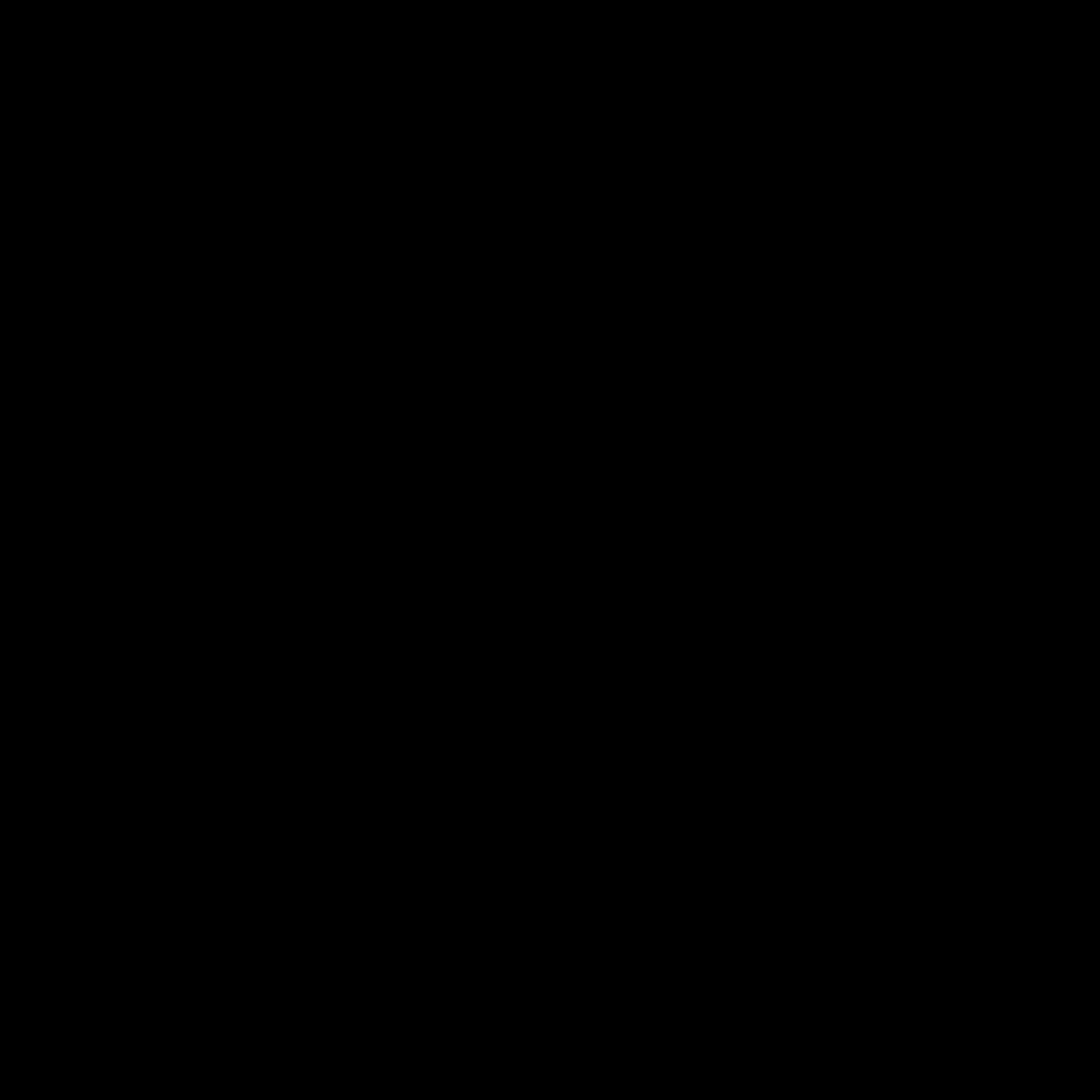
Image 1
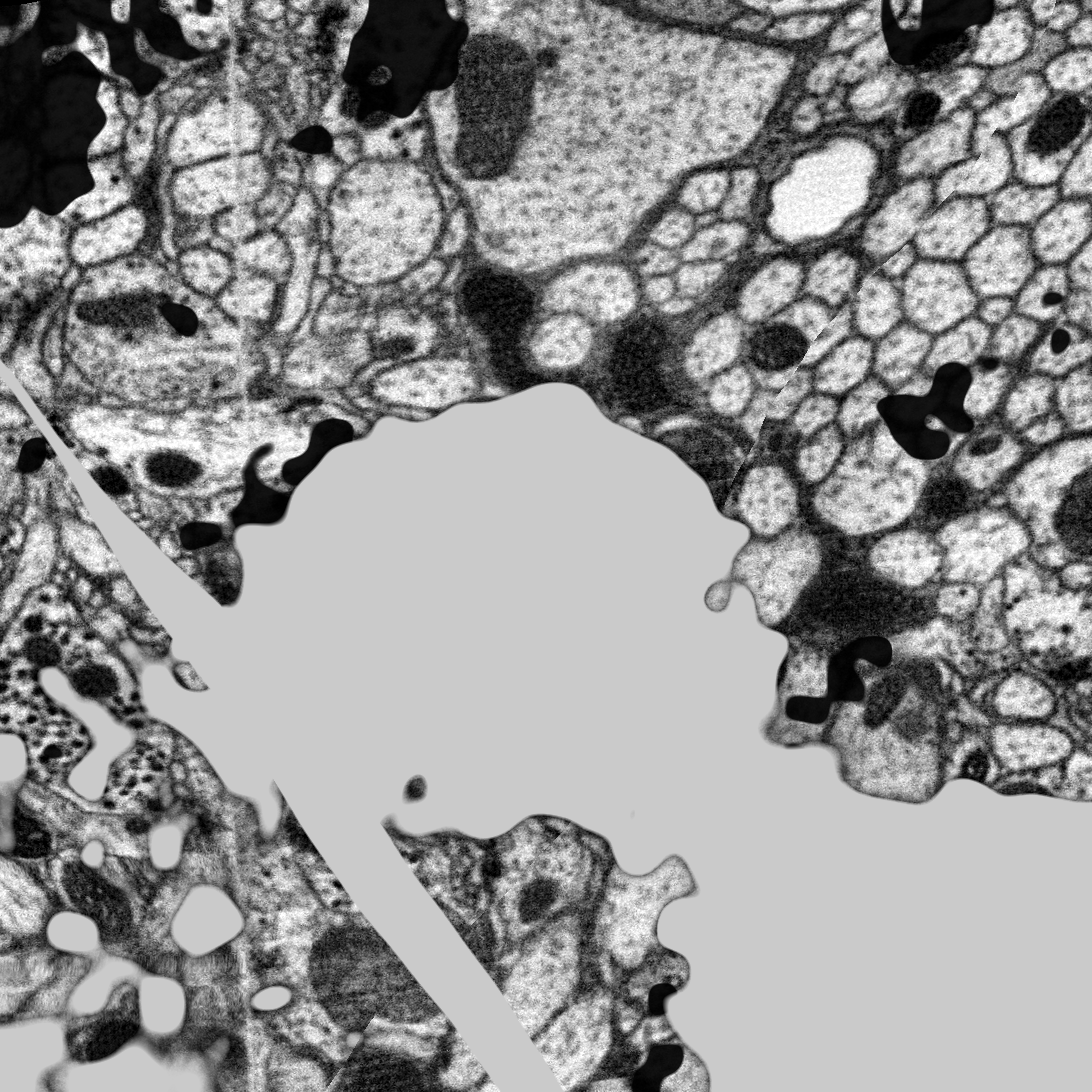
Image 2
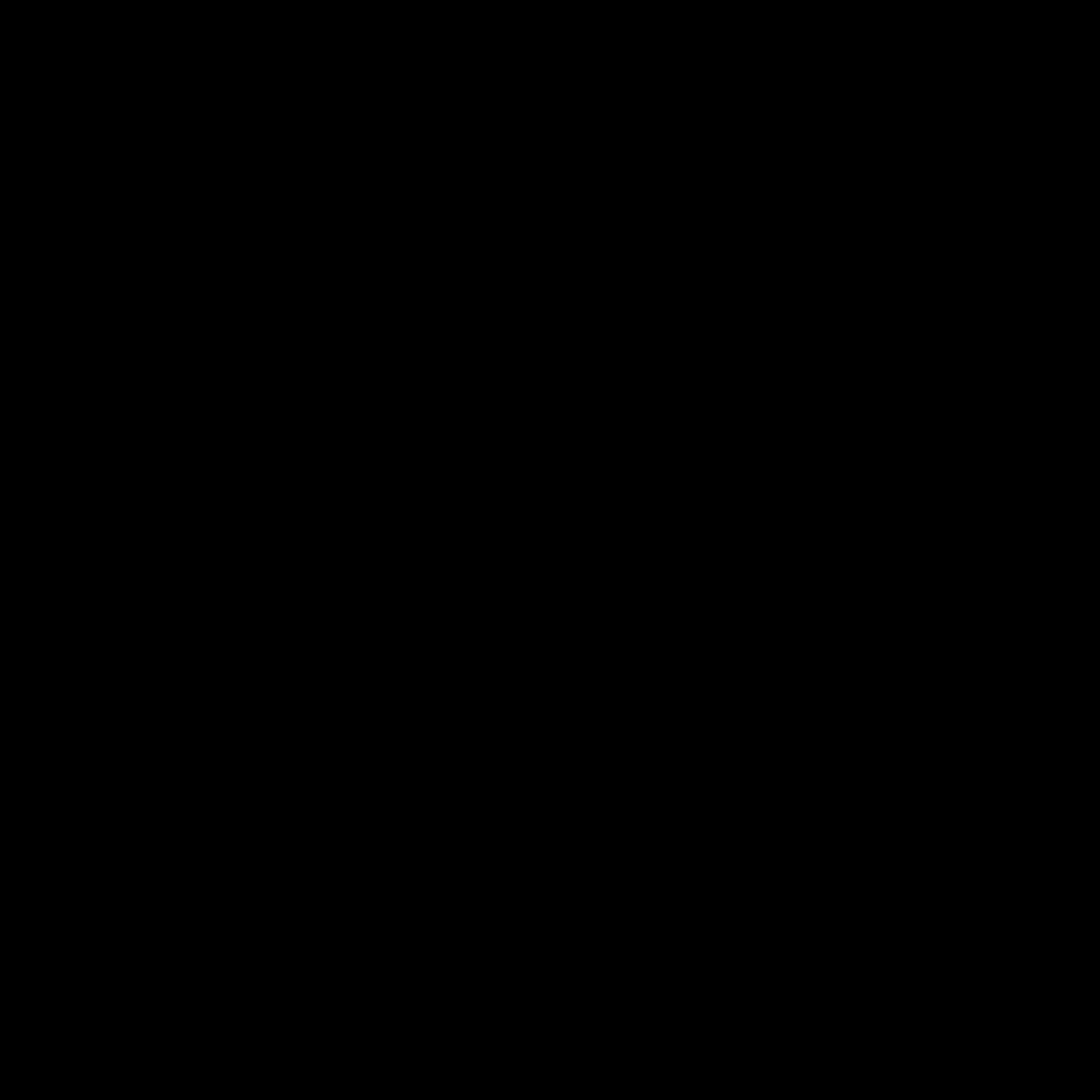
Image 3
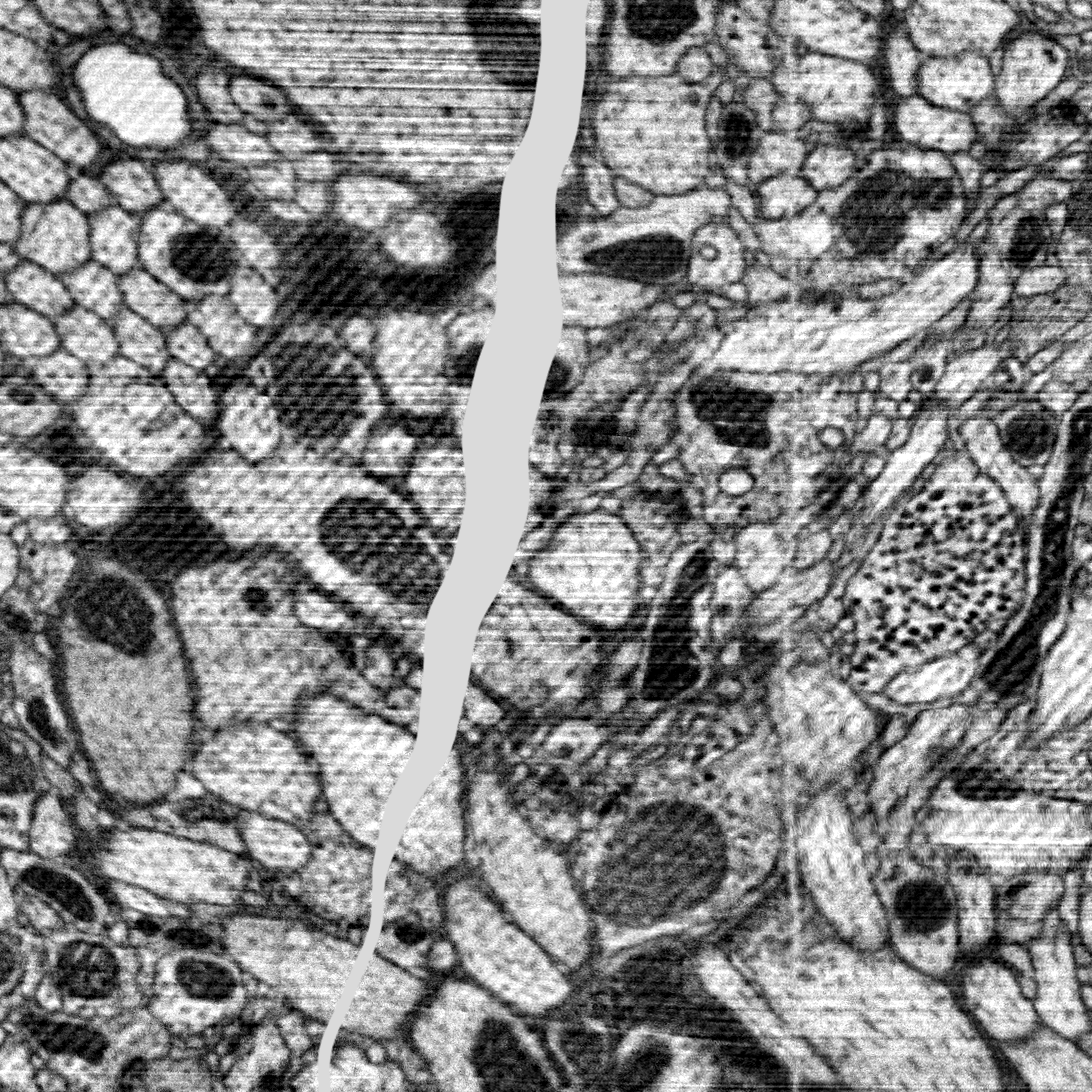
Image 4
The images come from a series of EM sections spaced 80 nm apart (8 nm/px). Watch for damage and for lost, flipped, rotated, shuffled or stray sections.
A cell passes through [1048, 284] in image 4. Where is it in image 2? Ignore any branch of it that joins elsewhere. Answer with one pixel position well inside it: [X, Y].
[5, 413]

